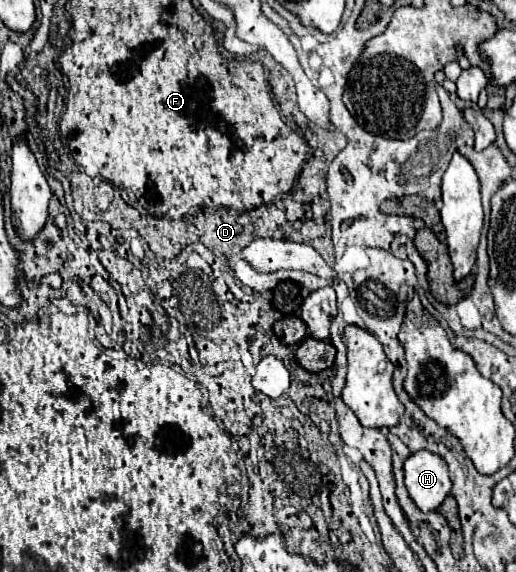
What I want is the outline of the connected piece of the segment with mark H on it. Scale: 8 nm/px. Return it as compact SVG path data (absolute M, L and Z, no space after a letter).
M428 450L414 452L406 458L404 484L410 498L422 512L436 510L452 488L446 462Z

